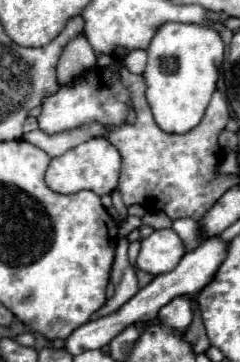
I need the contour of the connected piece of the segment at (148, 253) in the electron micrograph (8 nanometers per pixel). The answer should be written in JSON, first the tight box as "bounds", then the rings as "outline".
{"bounds":[137,228,183,276],"outline":[[[171,228],[155,230],[151,236],[141,240],[137,268],[157,276],[173,270],[181,256],[183,256],[183,242],[177,238],[177,234]]]}

